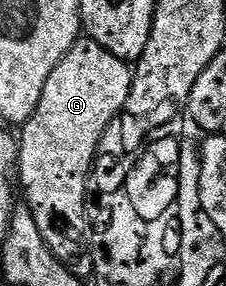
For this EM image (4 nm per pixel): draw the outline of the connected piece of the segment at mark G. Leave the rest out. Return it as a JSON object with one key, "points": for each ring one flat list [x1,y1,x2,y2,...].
{"points":[[88,37,78,38,71,50,59,61,55,78,43,89,43,97,35,113,20,128,16,174,21,174,21,187,25,190,27,210,35,217,43,241,57,259,70,261,87,243,85,233,85,182,91,179,97,146,112,119,123,111,133,84,133,71,124,59,115,57,103,45]]}

